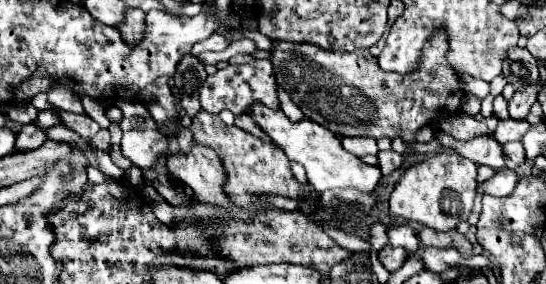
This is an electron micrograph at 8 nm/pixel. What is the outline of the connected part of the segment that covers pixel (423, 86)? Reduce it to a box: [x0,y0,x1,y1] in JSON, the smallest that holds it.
[272,27,464,141]

